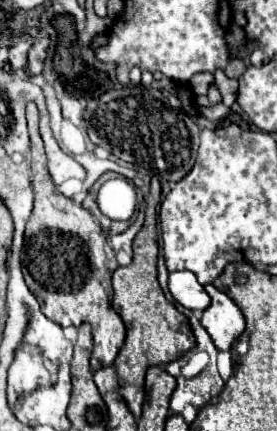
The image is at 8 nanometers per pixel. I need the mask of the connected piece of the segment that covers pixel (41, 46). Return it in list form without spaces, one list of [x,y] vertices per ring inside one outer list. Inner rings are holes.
[[[43,36],[43,38],[35,40],[35,44],[31,46],[31,50],[27,52],[27,66],[25,66],[25,70],[27,70],[31,76],[41,74],[41,70],[43,70],[43,60],[45,60],[45,56],[47,56],[47,46],[49,46],[49,38]]]

